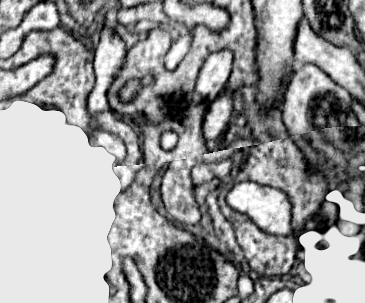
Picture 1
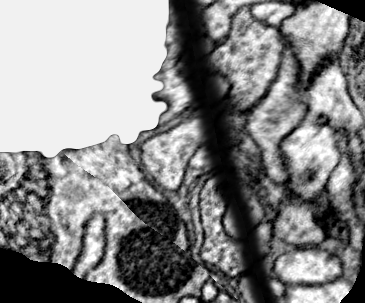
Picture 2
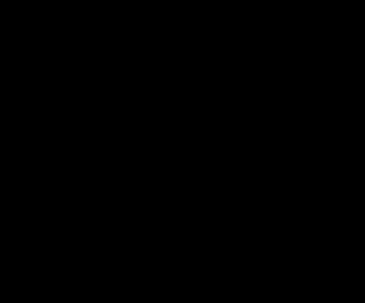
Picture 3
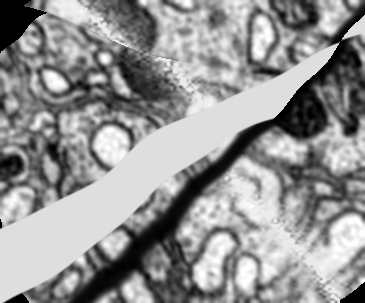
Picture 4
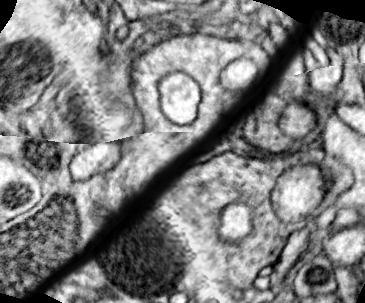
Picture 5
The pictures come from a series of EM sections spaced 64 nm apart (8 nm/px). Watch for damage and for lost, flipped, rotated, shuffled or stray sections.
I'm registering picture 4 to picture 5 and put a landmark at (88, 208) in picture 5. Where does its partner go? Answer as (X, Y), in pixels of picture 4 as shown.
(224, 6)

